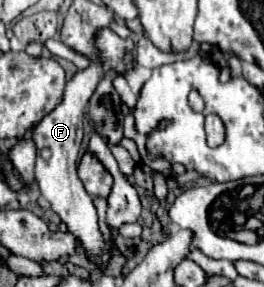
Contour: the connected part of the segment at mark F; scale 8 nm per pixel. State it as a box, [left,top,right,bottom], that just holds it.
[34,27,132,265]

